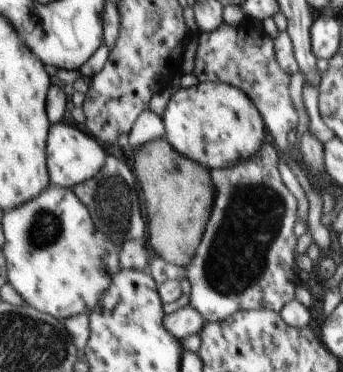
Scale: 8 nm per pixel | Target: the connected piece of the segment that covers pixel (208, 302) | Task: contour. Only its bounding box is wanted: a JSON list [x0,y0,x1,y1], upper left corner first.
[186,142,300,323]

